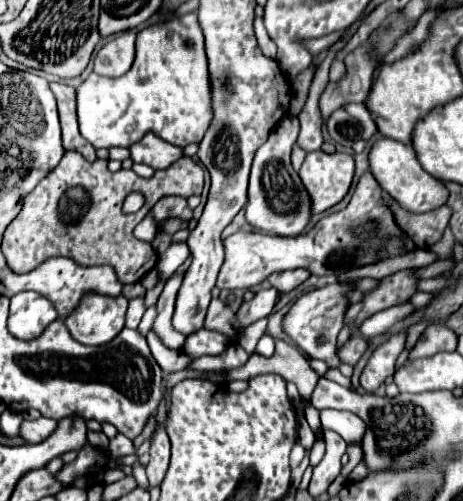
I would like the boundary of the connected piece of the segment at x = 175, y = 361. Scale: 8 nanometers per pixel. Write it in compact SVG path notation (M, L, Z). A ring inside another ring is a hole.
M148 334L148 346L150 346L150 352L152 352L152 358L158 362L158 366L164 370L164 372L178 372L178 370L184 370L192 360L188 360L180 350L170 350L170 348L164 348L164 344L160 344L156 340L156 336Z

